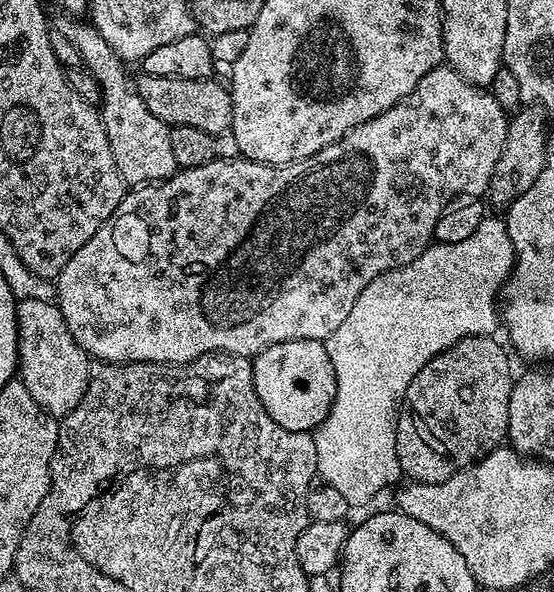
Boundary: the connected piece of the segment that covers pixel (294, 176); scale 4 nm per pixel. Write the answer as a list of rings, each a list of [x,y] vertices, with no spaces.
[[[439,67],[428,71],[428,75],[424,75],[424,79],[420,79],[420,83],[416,83],[416,87],[412,92],[392,107],[388,107],[388,111],[384,111],[380,115],[376,115],[372,119],[368,119],[364,123],[352,127],[336,143],[332,143],[328,147],[316,151],[316,155],[312,155],[311,157],[305,157],[287,165],[265,165],[264,163],[256,163],[255,161],[245,159],[236,161],[219,161],[215,159],[200,167],[179,169],[174,176],[166,181],[131,188],[129,191],[123,192],[122,202],[118,204],[116,211],[112,211],[109,219],[102,224],[100,231],[96,231],[96,235],[92,235],[92,239],[88,239],[88,243],[84,243],[84,247],[80,247],[80,251],[76,251],[76,255],[72,255],[72,259],[68,259],[64,271],[56,278],[56,304],[58,310],[64,315],[64,323],[68,323],[68,331],[72,331],[72,339],[76,339],[76,343],[80,343],[80,347],[91,358],[97,359],[102,363],[159,361],[161,365],[183,365],[189,361],[195,361],[198,357],[205,357],[208,353],[235,353],[241,357],[253,359],[258,356],[260,351],[264,351],[276,343],[303,341],[304,339],[325,342],[326,338],[334,334],[336,327],[340,327],[340,323],[344,323],[344,318],[348,316],[348,311],[352,311],[352,303],[356,303],[356,299],[360,299],[360,291],[364,291],[364,287],[368,287],[368,283],[372,283],[372,279],[376,279],[388,271],[399,269],[408,263],[412,263],[422,252],[430,248],[434,236],[434,228],[436,227],[436,219],[440,219],[440,215],[446,212],[451,202],[462,198],[478,199],[485,194],[486,188],[490,185],[492,171],[496,169],[496,159],[500,157],[504,135],[506,134],[507,120],[508,113],[501,109],[499,103],[496,103],[496,99],[491,95],[489,88],[468,83],[455,69]]]

